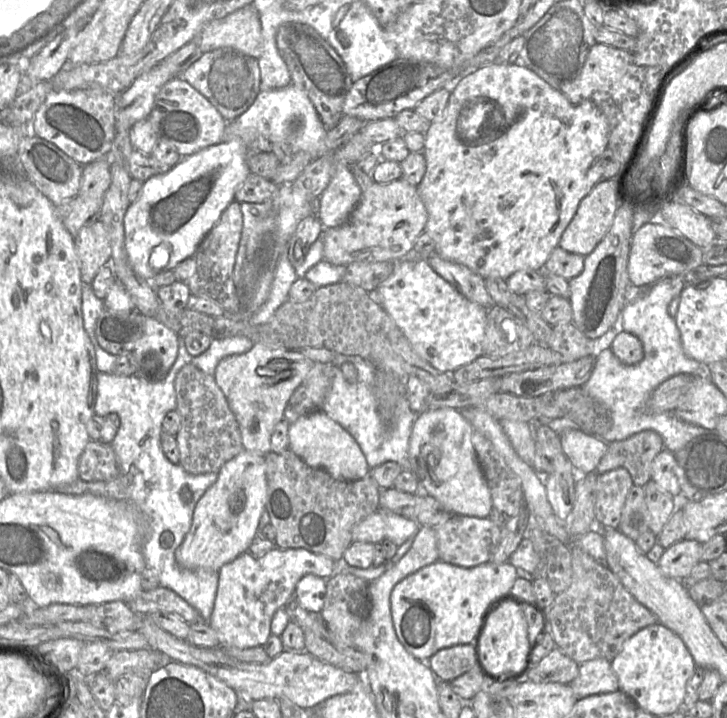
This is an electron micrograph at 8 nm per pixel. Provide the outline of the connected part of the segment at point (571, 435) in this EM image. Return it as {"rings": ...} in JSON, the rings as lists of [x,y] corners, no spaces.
{"rings":[[[579,429],[565,430],[559,437],[563,453],[578,475],[596,473],[599,461],[608,448],[606,441]]]}

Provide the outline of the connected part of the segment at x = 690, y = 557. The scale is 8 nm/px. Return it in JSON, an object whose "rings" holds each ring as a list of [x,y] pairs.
{"rings":[[[680,540],[664,550],[657,565],[664,575],[686,580],[693,567],[701,561],[701,546],[695,540]]]}

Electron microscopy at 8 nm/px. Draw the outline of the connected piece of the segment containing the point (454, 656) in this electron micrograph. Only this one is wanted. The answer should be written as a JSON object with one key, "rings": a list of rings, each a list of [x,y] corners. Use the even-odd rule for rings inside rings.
{"rings":[[[472,644],[443,648],[432,655],[427,664],[440,681],[450,683],[475,666]]]}

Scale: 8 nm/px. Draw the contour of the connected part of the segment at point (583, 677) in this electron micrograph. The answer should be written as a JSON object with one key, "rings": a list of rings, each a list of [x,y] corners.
{"rings":[[[596,658],[579,664],[578,676],[569,684],[577,699],[619,690],[611,661]]]}

